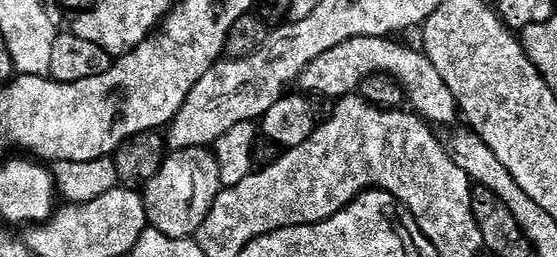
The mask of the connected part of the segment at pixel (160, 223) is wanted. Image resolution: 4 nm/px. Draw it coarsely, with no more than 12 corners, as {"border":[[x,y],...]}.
{"border":[[205,147],[167,154],[144,188],[149,226],[197,236],[220,181]]}

